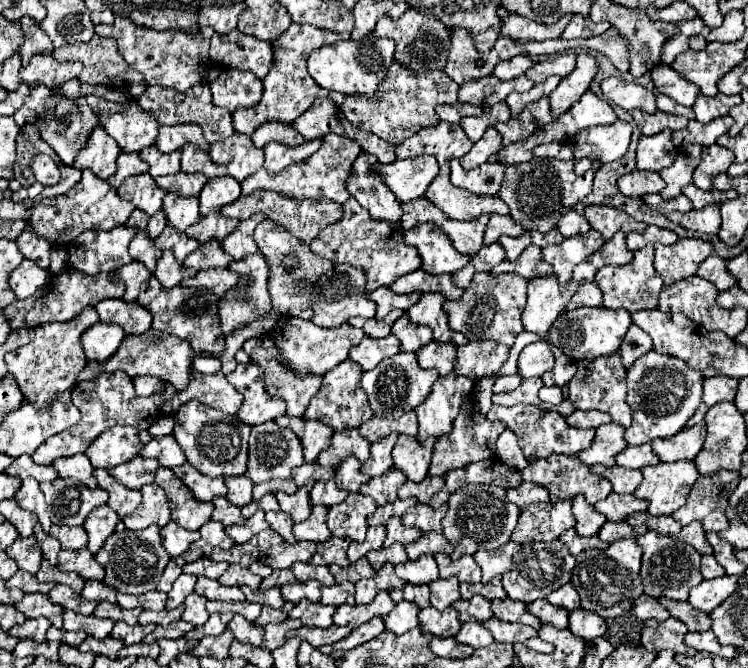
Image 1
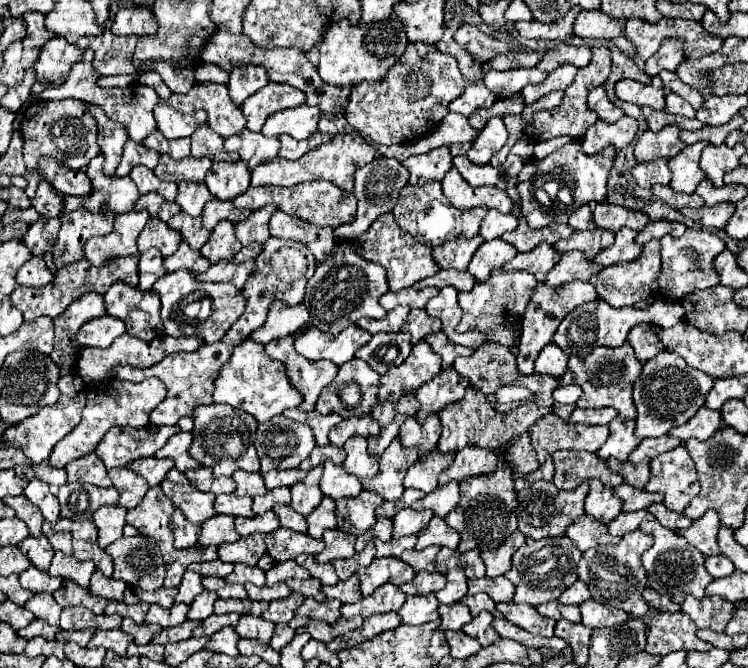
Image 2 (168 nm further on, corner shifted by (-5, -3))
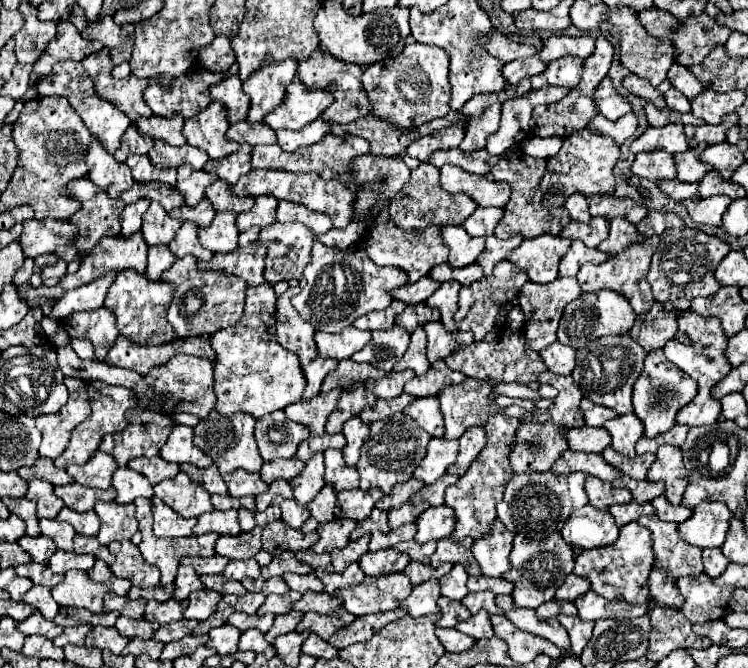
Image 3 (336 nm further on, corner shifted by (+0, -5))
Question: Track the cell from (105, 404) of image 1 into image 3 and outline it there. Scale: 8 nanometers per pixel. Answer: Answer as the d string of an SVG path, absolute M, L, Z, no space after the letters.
M100 381L88 383L88 401L90 401L90 407L92 407L92 415L90 415L90 419L86 419L84 423L80 423L72 431L72 439L70 439L66 451L60 457L54 459L54 465L58 469L66 469L68 465L84 465L92 457L92 453L96 453L104 435L118 433L126 427L126 411L134 409L138 405L132 389L114 387L114 385L106 385L106 383L100 383Z

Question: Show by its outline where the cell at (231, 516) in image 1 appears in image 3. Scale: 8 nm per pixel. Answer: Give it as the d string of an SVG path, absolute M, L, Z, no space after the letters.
M212 495L212 505L218 511L228 511L228 509L250 509L256 511L256 501L254 497L232 497L232 495Z

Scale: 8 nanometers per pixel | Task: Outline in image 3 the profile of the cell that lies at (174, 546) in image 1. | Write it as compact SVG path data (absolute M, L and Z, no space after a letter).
M152 497L152 513L154 513L154 533L158 537L188 537L192 535L192 527L196 525L196 519L184 519L178 513L174 513L164 501L158 497Z

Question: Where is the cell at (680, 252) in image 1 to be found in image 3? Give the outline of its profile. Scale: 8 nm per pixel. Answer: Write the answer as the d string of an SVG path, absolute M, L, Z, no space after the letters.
M666 229L660 235L660 245L652 255L648 269L648 283L652 285L652 295L660 303L672 303L678 311L690 309L690 301L698 295L710 297L722 285L716 281L716 265L726 257L732 247L716 235L706 235L700 229Z

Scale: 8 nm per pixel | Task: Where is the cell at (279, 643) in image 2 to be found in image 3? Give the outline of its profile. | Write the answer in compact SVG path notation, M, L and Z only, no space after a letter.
M292 609L292 613L284 613L284 615L276 617L276 619L274 619L274 625L272 625L270 631L266 633L266 641L268 641L268 643L274 643L274 639L276 639L278 635L286 635L286 633L294 631L296 625L300 623L300 619L302 619L302 613L296 613L296 609Z

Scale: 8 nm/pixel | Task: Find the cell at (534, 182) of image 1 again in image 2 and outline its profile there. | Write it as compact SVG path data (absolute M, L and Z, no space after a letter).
M579 143L565 145L551 153L549 157L537 161L537 175L527 181L517 183L521 215L525 217L527 225L533 229L547 227L549 223L567 225L571 213L587 205L591 201L605 201L607 195L607 175L615 159L615 149L607 147L595 155L585 155Z

